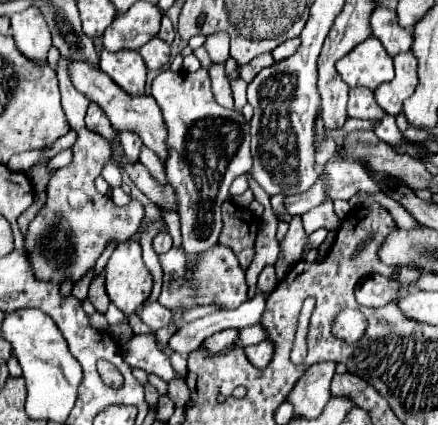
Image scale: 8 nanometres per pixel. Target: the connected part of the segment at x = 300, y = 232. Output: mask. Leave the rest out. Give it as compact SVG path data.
M292 216L290 220L290 230L280 246L280 258L276 262L276 276L278 280L282 280L288 272L288 266L292 266L296 260L300 260L302 248L306 244L306 232L302 228L302 218L300 216Z

